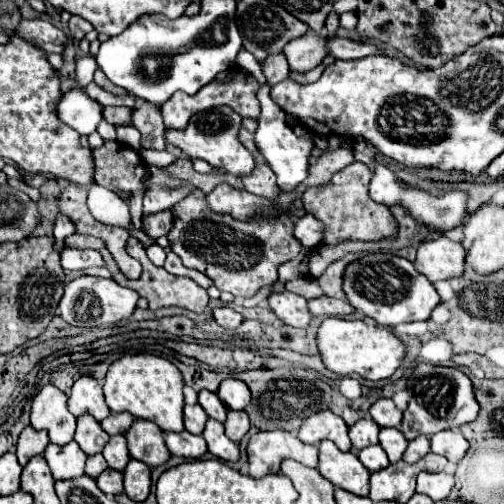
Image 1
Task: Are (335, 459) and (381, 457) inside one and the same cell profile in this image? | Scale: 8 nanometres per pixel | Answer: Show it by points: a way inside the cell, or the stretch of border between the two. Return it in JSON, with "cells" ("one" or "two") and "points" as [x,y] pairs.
{"cells":"two","points":[[356,452],[357,458],[359,458],[359,460],[363,463],[363,466],[367,468],[369,472],[372,473]]}

